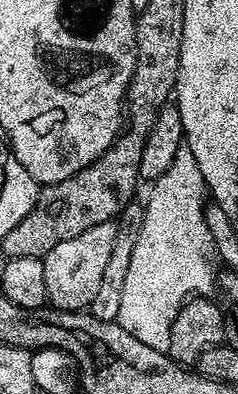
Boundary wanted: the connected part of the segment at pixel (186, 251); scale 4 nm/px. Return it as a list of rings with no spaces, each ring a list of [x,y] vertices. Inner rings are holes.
[[[182,141],[178,146],[178,149],[171,161],[171,165],[167,167],[167,171],[161,174],[159,178],[155,179],[150,184],[150,191],[147,197],[147,201],[144,200],[142,225],[137,237],[137,243],[133,248],[133,254],[131,254],[131,260],[129,261],[129,269],[126,270],[125,281],[123,282],[123,288],[121,290],[121,303],[119,305],[119,313],[116,319],[116,324],[126,329],[133,336],[141,341],[145,341],[147,345],[153,348],[162,350],[164,346],[168,344],[168,332],[173,327],[173,321],[178,316],[179,310],[183,307],[184,303],[192,296],[210,296],[211,290],[215,287],[215,252],[212,235],[207,227],[206,219],[204,217],[205,204],[207,201],[207,190],[204,185],[204,178],[201,177],[201,171],[197,169],[196,157],[193,156],[193,151],[189,149],[187,143]]]

